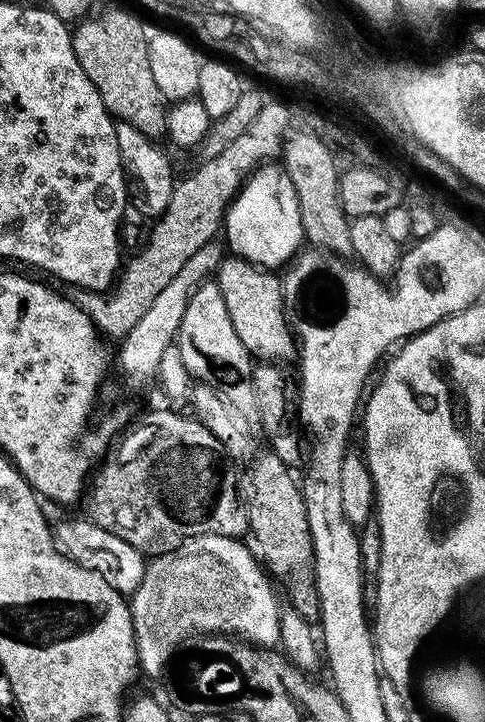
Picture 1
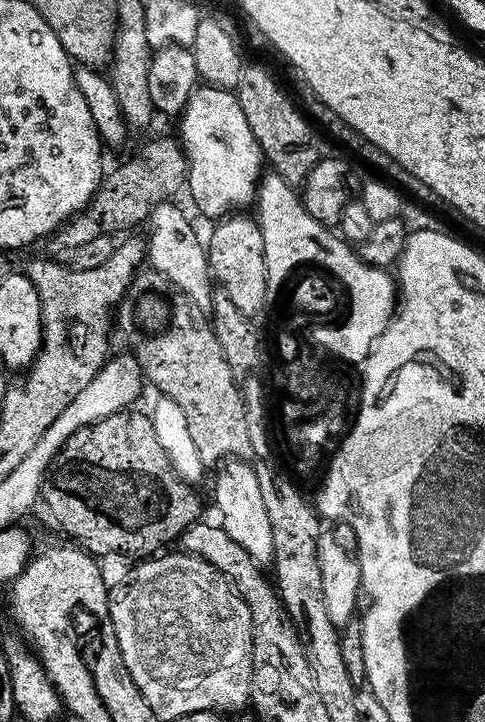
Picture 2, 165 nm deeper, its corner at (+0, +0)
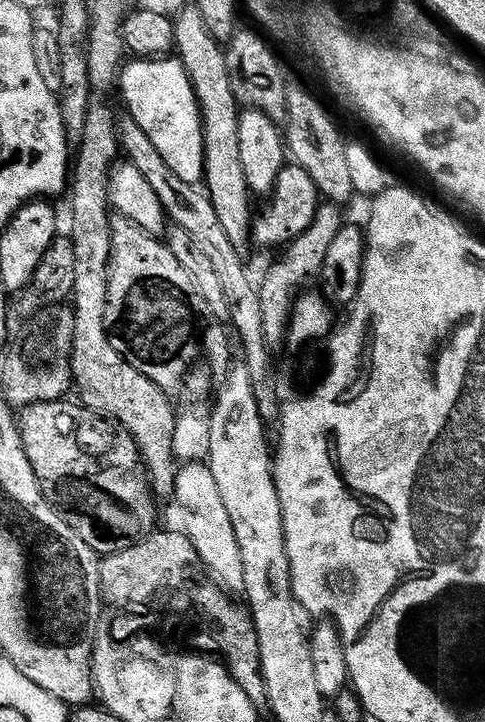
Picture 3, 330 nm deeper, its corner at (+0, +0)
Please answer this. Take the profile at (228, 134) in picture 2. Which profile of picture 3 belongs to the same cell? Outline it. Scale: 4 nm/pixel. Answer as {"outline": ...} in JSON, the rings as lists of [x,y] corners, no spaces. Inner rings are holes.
{"outline":[[[168,54],[163,58],[129,59],[120,69],[119,92],[124,98],[123,107],[149,135],[163,161],[182,181],[199,185],[204,174],[200,107],[179,58]]]}

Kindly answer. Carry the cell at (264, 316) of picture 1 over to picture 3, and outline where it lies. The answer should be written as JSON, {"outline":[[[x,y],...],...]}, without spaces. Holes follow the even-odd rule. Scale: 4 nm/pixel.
{"outline":[[[185,3],[175,13],[172,22],[172,42],[175,55],[182,62],[190,78],[190,86],[200,107],[202,122],[202,142],[204,143],[204,174],[202,188],[214,206],[218,223],[236,249],[244,250],[250,244],[250,229],[254,207],[248,199],[246,174],[238,151],[238,118],[241,109],[230,90],[230,77],[227,74],[225,49],[221,41],[215,40],[206,30],[206,21],[196,9],[195,3]]]}

